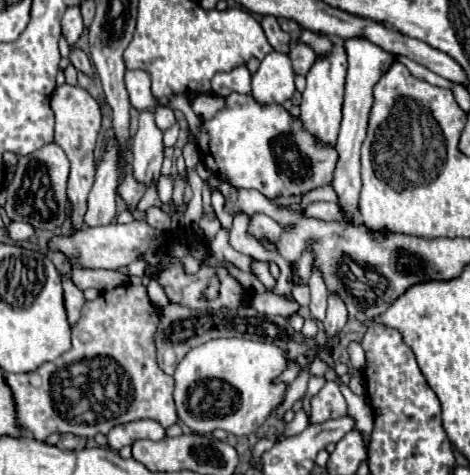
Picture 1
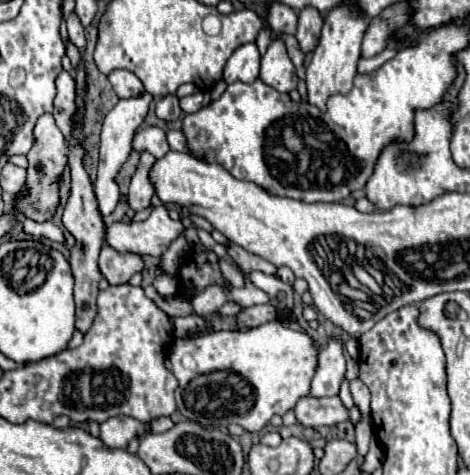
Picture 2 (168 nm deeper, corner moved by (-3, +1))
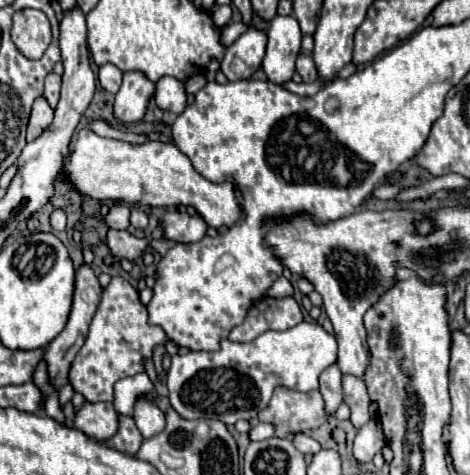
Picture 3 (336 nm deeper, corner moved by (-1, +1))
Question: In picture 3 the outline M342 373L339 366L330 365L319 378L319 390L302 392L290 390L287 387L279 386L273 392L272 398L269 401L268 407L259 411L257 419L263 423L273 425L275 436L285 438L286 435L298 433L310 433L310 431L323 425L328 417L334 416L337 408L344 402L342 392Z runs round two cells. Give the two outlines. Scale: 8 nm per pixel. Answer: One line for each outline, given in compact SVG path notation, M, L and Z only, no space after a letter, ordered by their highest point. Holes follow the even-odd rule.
M330 365L319 378L319 392L322 393L327 416L334 416L337 408L344 402L342 392L342 373L339 366Z
M279 386L257 419L273 425L276 437L285 438L290 433L310 433L323 425L328 416L319 390L302 392Z

